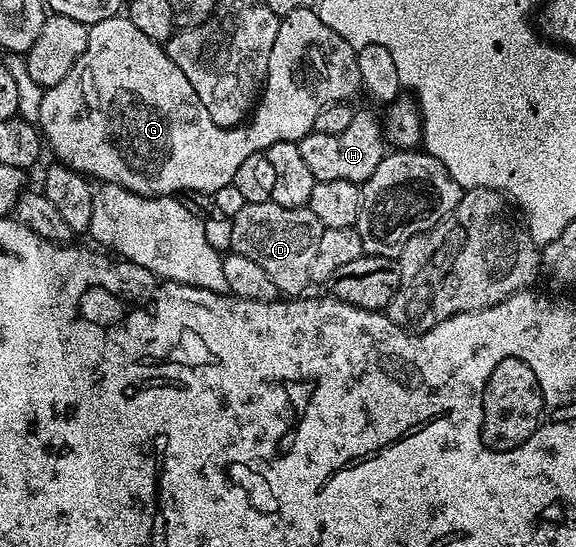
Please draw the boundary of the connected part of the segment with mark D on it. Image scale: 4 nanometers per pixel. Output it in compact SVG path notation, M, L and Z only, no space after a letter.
M274 202L245 203L232 220L230 248L235 254L250 257L274 281L277 292L288 297L300 297L310 287L310 265L318 254L318 244L322 241L323 225L314 217L307 206L283 208Z

